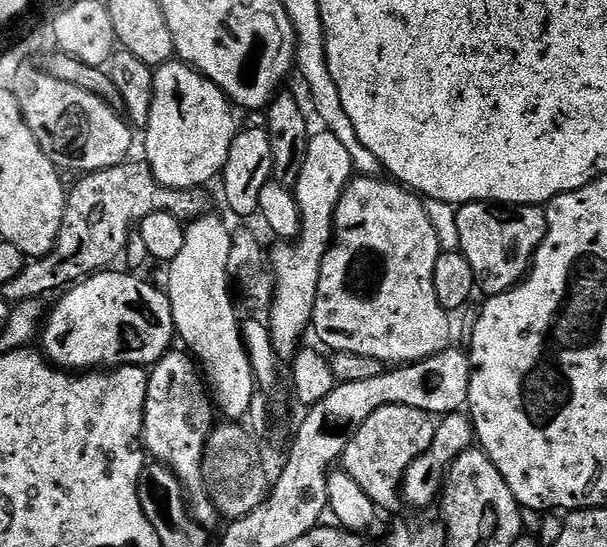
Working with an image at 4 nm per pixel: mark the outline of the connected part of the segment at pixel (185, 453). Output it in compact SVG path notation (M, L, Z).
M170 350L158 363L152 364L149 371L143 447L156 462L165 464L177 474L191 500L197 522L210 525L219 519L219 512L205 486L205 450L215 426L215 408L193 355L177 350Z

